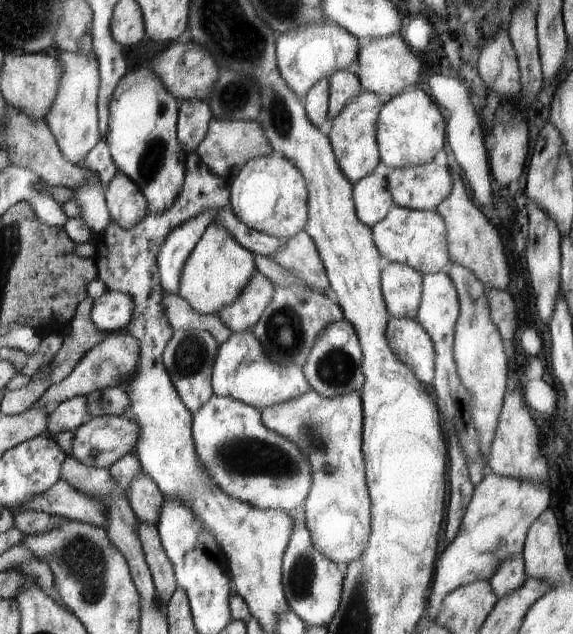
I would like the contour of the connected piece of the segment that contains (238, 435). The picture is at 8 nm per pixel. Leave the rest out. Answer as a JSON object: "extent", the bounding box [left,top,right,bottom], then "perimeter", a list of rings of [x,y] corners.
{"extent":[192,395,312,512],"perimeter":[[[213,395],[208,404],[193,414],[192,433],[205,470],[231,499],[249,503],[261,511],[280,509],[288,512],[298,508],[308,498],[312,488],[312,466],[307,456],[296,443],[267,428],[258,407],[232,397]]]}

